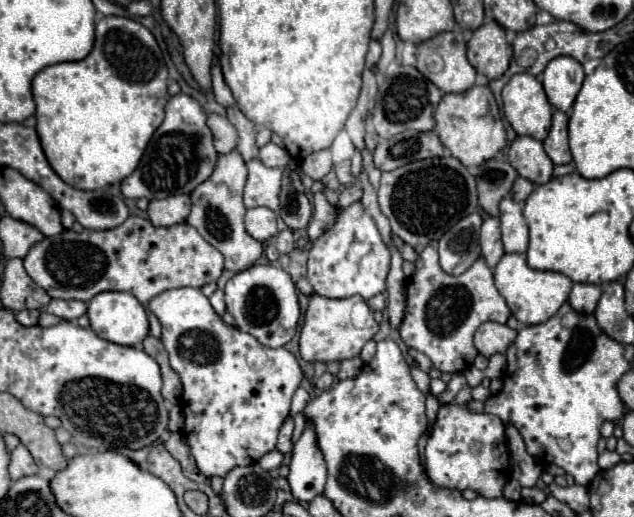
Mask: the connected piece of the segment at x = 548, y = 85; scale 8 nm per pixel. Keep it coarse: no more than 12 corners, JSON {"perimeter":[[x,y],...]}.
{"perimeter":[[554,58],[544,90],[554,108],[568,112],[584,82],[582,64]]}

